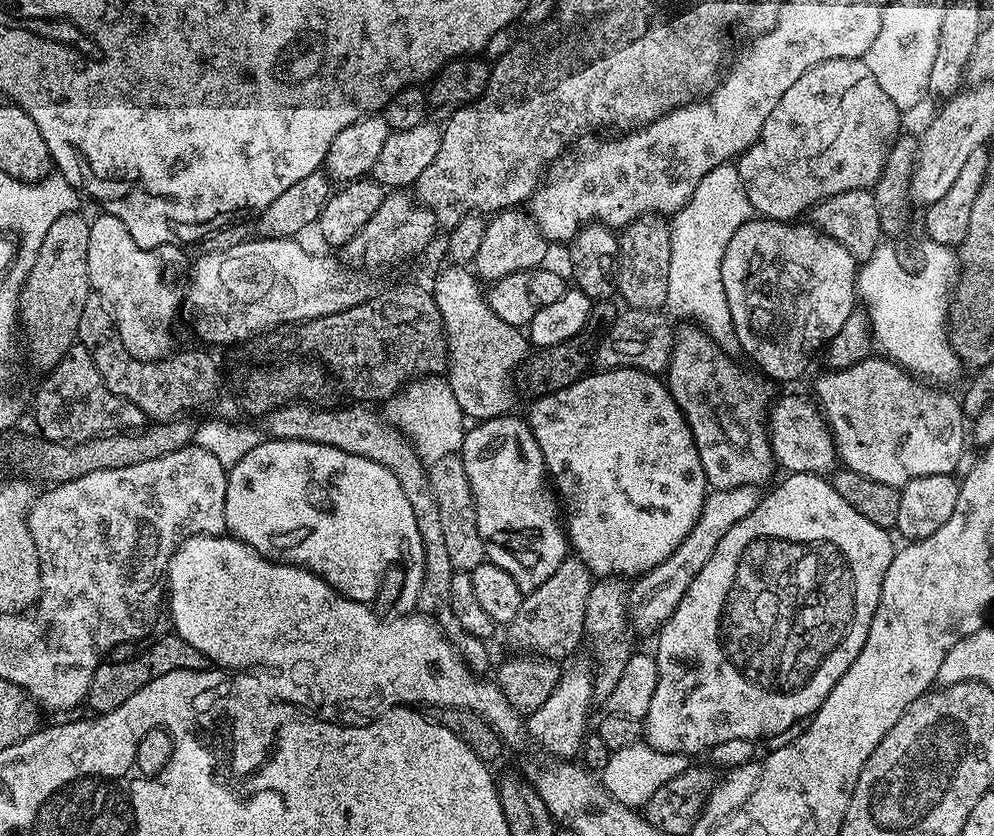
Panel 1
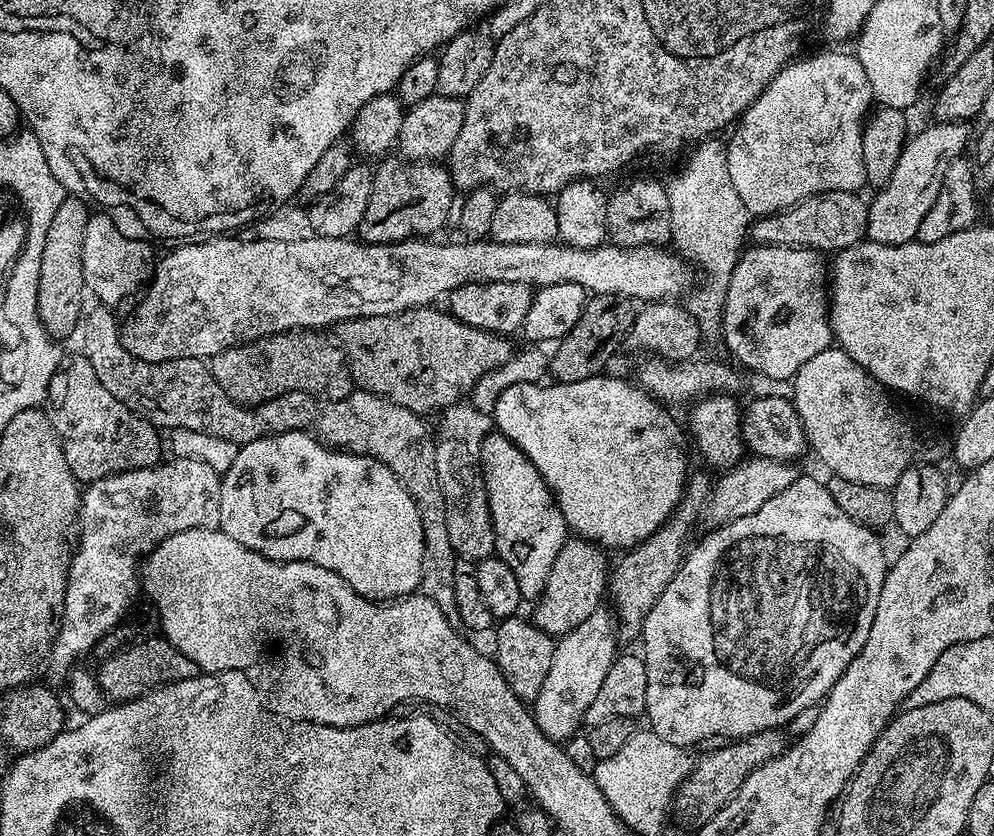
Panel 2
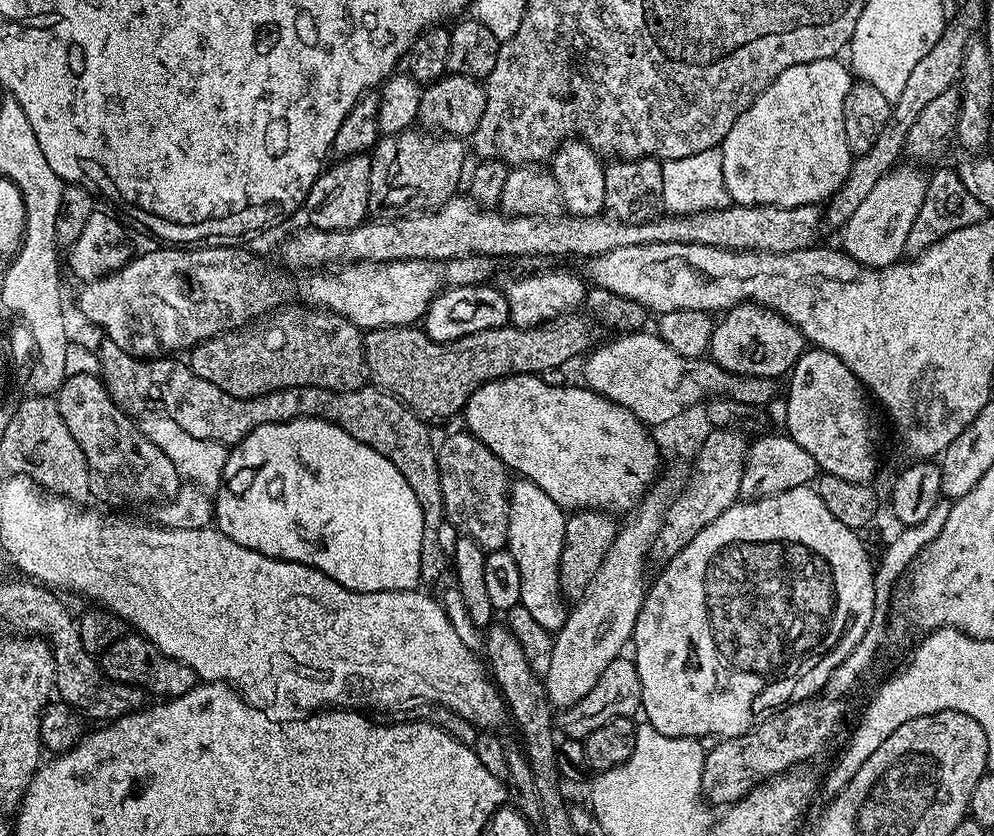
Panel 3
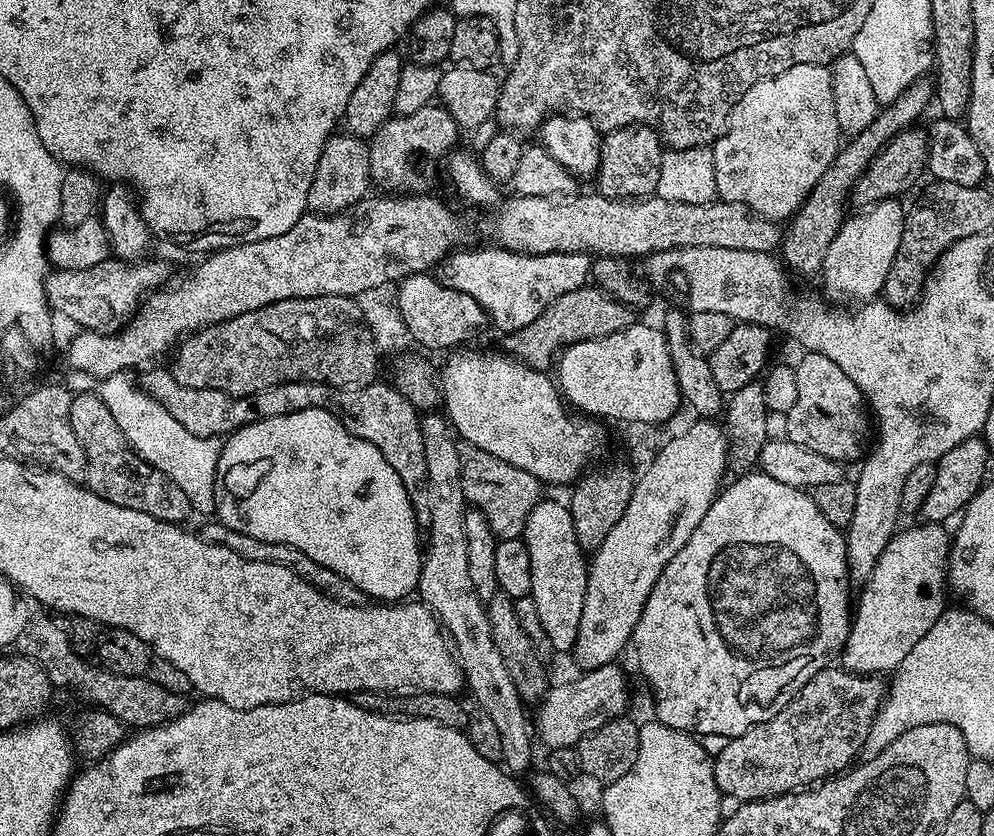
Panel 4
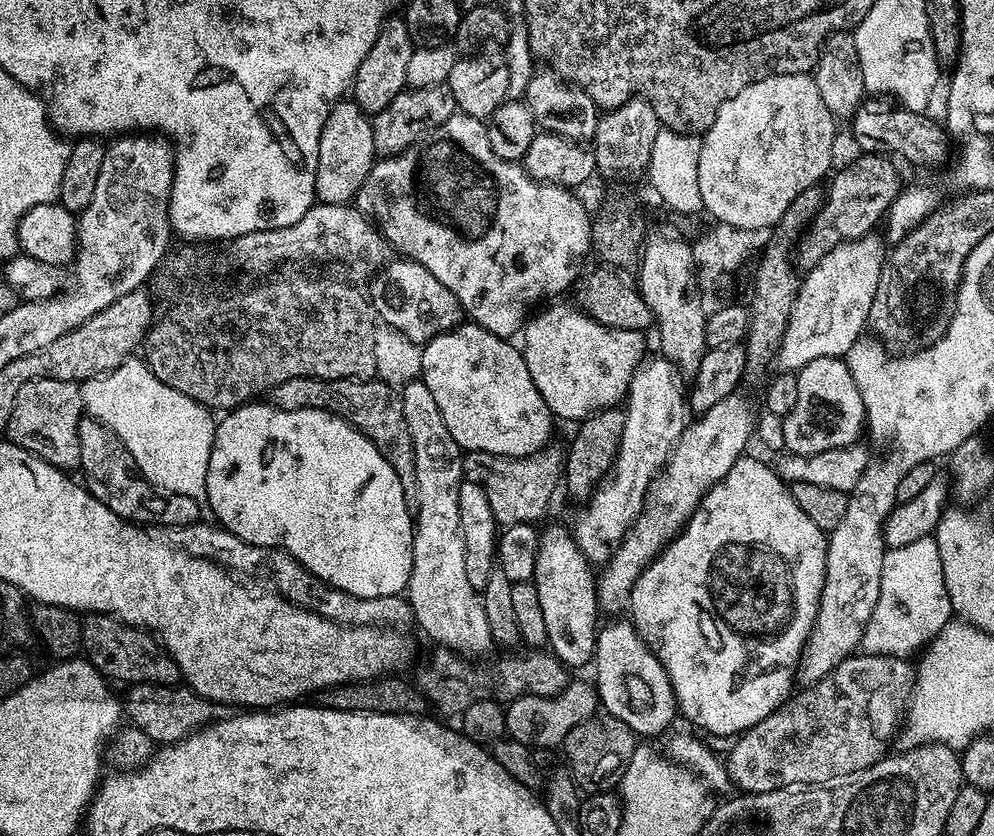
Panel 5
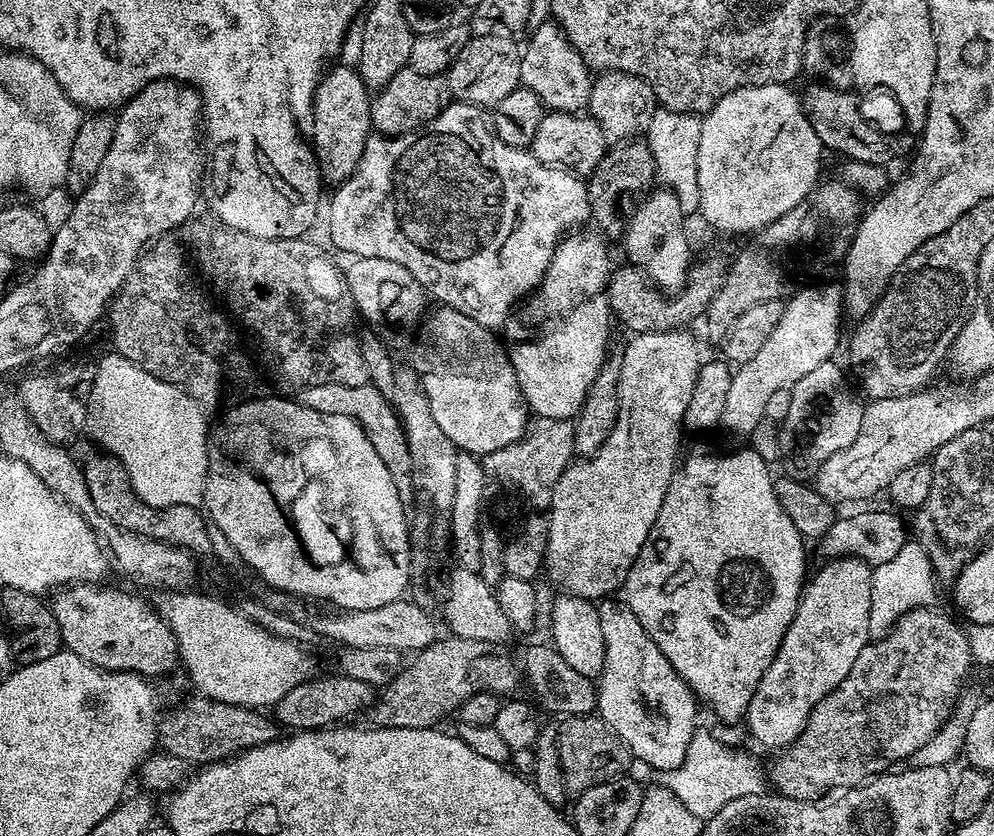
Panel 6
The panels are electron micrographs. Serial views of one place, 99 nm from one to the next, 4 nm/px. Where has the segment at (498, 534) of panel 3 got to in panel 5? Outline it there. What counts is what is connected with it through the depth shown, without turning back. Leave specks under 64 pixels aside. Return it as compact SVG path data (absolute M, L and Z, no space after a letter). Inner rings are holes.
M549 446L533 456L499 456L489 452L470 452L464 457L467 479L478 482L486 490L490 510L494 510L497 525L536 524L548 512L548 503L562 480L565 453Z

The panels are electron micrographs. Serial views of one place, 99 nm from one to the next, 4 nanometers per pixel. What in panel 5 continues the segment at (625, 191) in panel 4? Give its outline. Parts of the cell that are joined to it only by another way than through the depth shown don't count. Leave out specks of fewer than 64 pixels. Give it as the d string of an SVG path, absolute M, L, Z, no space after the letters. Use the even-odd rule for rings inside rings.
M643 98L630 99L622 106L605 111L600 117L594 137L597 173L608 180L643 177L654 150L654 138L658 138L661 127L656 107Z

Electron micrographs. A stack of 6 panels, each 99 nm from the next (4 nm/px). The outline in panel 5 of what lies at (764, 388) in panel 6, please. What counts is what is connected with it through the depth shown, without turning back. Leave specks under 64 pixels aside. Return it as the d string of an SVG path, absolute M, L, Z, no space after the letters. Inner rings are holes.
M876 234L847 240L819 260L815 268L807 269L782 338L778 357L779 367L784 367L781 369L799 370L823 356L847 357L850 346L865 335L870 306L886 263L885 241L881 240ZM733 394L722 398L722 402L710 406L710 410L699 413L695 417L696 421L693 424L691 421L685 427L675 447L672 448L672 453L668 456L664 469L656 475L656 480L652 484L652 489L648 492L648 499L644 509L640 512L640 517L632 523L632 529L626 533L624 540L616 547L615 552L613 552L607 564L603 565L602 571L599 573L596 581L596 599L601 613L616 612L612 614L620 614L623 613L620 612L623 608L625 611L629 607L632 598L632 587L638 582L644 567L656 559L664 551L667 544L676 539L677 535L684 529L688 519L696 513L696 508L708 489L713 488L722 478L726 478L730 466L734 466L734 462L738 462L745 455L744 447L747 446L748 439L750 441L753 439L758 416L757 413L752 413L751 402L740 395Z

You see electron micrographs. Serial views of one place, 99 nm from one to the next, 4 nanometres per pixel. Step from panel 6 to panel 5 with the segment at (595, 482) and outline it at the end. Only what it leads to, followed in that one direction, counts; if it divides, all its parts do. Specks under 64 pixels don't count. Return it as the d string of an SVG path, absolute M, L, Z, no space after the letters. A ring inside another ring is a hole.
M645 359L637 368L628 387L624 429L620 435L620 449L612 471L603 484L588 497L584 508L570 524L570 531L576 544L584 551L584 557L593 566L607 564L616 547L632 529L632 523L648 499L648 492L656 475L664 469L672 448L678 442L686 427L686 380L668 359Z

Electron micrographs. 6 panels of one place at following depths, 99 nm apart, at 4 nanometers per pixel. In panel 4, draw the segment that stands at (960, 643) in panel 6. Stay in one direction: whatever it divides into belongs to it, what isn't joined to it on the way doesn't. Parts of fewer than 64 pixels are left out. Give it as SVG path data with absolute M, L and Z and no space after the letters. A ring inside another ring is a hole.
M843 666L823 668L802 686L802 690L782 711L772 715L769 720L754 724L740 736L731 737L725 743L728 745L720 753L715 753L718 790L725 797L733 796L736 802L767 800L770 796L783 796L786 792L807 789L843 773L863 753L866 734L870 734L870 726L885 695L886 684L879 675L848 672Z

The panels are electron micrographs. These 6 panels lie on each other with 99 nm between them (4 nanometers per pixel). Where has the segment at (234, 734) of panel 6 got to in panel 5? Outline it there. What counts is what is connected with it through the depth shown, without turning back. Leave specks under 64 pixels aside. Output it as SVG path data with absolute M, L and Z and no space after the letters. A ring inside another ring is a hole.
M133 684L127 689L126 716L133 725L151 738L153 745L171 746L186 737L192 736L217 719L217 705L199 696L187 686L169 686L167 684Z

